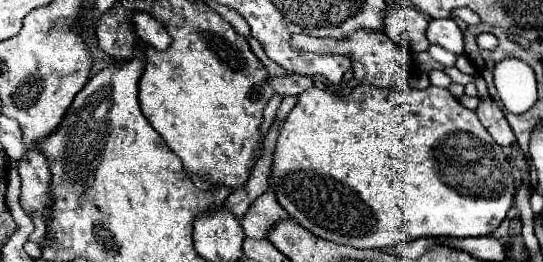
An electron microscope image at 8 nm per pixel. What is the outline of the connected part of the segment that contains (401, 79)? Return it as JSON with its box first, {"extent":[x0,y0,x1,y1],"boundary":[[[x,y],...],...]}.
{"extent":[292,31,412,87],"boundary":[[[356,31],[350,39],[324,39],[324,37],[310,37],[310,35],[294,35],[292,45],[302,51],[314,53],[342,53],[352,59],[354,78],[358,83],[374,85],[374,87],[406,87],[406,79],[410,77],[410,63],[412,57],[404,47],[396,47],[388,35],[382,31]]]}

